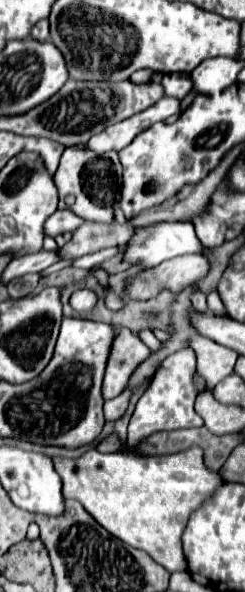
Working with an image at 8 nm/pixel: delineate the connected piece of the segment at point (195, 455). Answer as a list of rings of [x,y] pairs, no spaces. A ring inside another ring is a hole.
[[[199,446],[151,458],[131,458],[89,450],[77,460],[55,458],[53,464],[63,480],[65,498],[81,502],[107,532],[159,560],[185,558],[181,536],[193,510],[201,508],[205,500],[221,488],[221,484],[227,484],[221,470],[213,470],[205,464]]]

